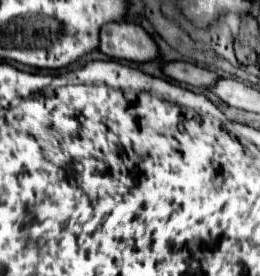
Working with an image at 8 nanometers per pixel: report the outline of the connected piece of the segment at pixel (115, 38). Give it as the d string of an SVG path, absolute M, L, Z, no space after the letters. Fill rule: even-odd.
M109 22L99 30L99 50L109 58L147 62L157 56L157 46L149 34L131 22Z

